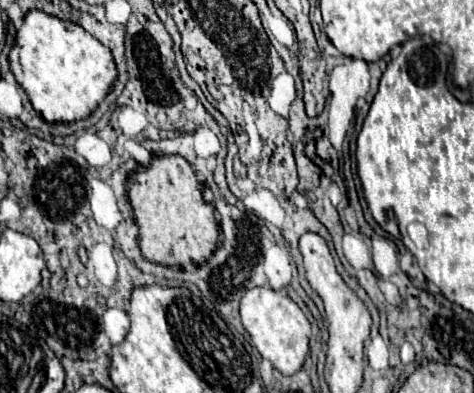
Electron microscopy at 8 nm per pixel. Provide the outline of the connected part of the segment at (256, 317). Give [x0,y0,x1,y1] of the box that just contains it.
[240,287,310,375]

